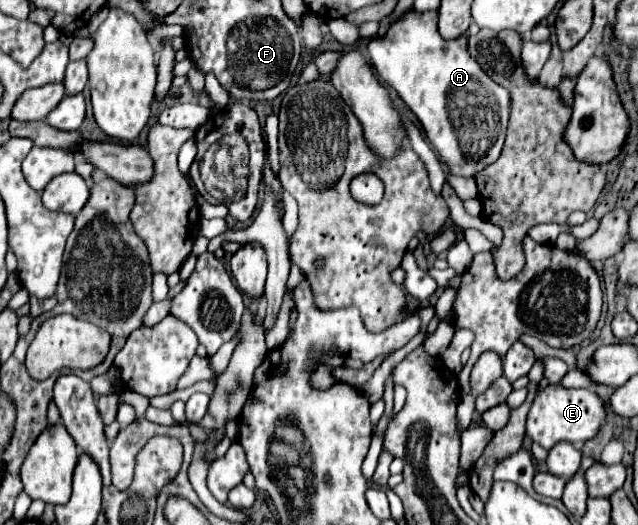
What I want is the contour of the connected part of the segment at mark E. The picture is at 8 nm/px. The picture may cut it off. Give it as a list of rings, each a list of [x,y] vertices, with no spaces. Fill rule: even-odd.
[[[547,385],[533,401],[531,411],[527,415],[527,437],[539,443],[543,449],[551,449],[559,441],[589,441],[597,435],[599,427],[605,419],[603,401],[589,389],[573,389],[567,391],[559,385]]]

